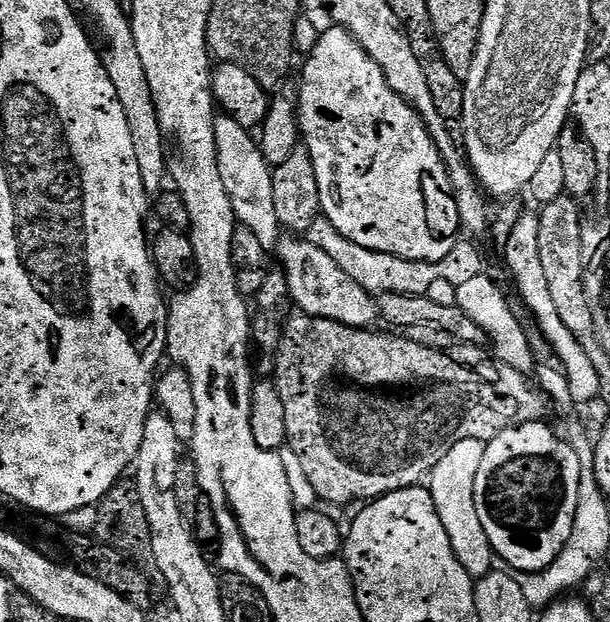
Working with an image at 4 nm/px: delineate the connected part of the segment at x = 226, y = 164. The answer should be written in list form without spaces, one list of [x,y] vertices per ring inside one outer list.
[[[219,115],[214,121],[218,165],[225,189],[234,207],[237,223],[265,242],[271,242],[280,233],[276,202],[274,201],[274,174],[264,158],[259,141],[252,137],[251,129],[240,126],[231,116]]]

